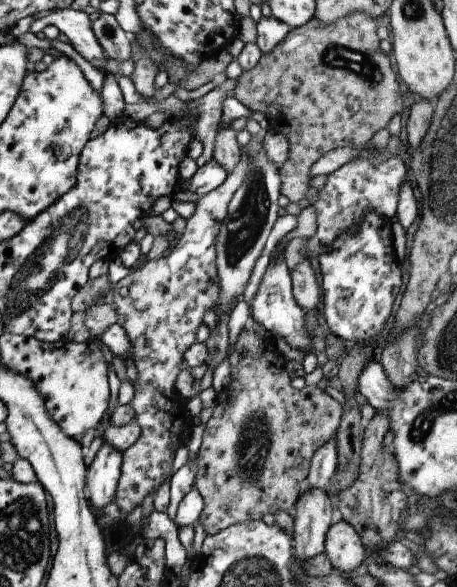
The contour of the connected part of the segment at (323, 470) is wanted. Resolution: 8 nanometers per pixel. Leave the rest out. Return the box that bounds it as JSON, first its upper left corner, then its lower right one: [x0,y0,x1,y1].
[300,439,336,493]

